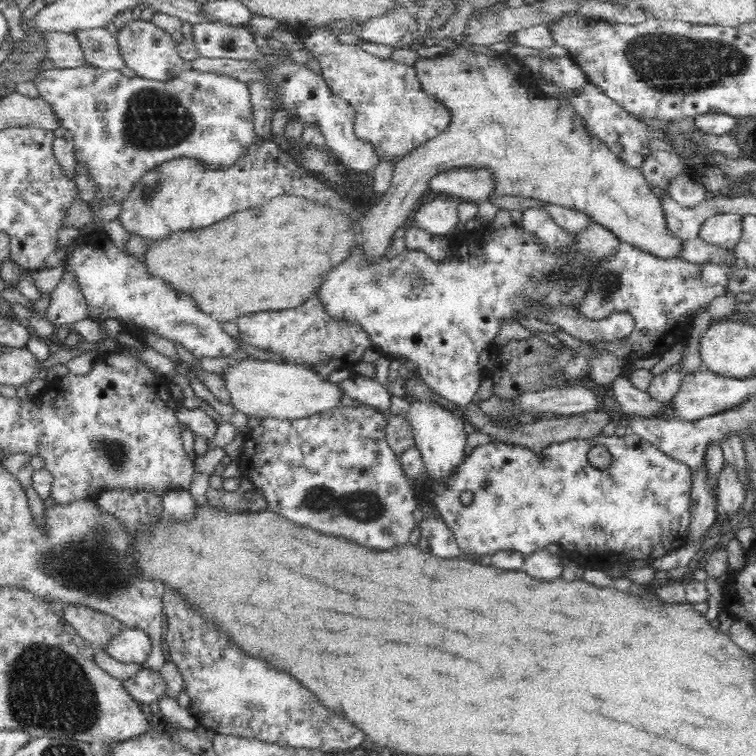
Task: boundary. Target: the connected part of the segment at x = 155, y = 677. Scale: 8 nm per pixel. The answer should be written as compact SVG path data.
M143 666L134 678L121 680L120 684L130 696L141 703L150 704L156 700L172 698L170 683L160 669Z

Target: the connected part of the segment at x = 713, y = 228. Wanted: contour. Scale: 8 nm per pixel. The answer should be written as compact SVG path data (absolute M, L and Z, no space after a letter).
M735 212L712 215L703 222L700 237L710 244L734 249L742 238L744 217Z

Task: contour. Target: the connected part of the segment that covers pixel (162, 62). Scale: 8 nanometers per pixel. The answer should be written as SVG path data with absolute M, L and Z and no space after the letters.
M142 19L119 26L118 41L122 55L126 59L126 66L135 70L138 77L156 80L157 82L168 82L177 78L179 74L188 69L187 60L182 58L178 52L177 42L165 30Z

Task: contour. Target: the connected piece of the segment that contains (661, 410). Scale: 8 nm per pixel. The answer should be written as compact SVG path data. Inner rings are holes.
M621 377L611 384L611 394L608 398L620 404L626 414L640 414L641 416L657 416L666 414L672 408L672 401L660 401L650 395L648 390L639 390Z

